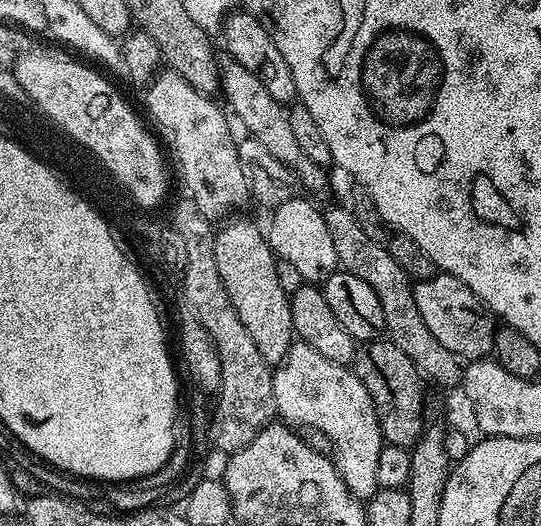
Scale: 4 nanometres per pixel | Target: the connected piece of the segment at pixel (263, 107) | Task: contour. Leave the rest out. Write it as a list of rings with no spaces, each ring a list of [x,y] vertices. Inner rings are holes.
[[[226,54],[220,55],[218,62],[221,96],[227,99],[226,107],[230,109],[233,116],[235,111],[236,118],[251,131],[248,132],[250,139],[261,142],[261,146],[265,146],[265,150],[269,150],[269,154],[273,154],[277,162],[290,168],[302,187],[304,184],[311,192],[321,191],[327,184],[327,176],[323,173],[326,172],[324,165],[310,160],[301,150],[301,146],[297,146],[297,138],[293,138],[293,130],[289,130],[287,108],[279,104],[277,98],[273,98],[273,94],[269,94],[265,82],[261,82],[261,78],[253,74],[253,70],[245,70],[245,66],[241,66]]]

